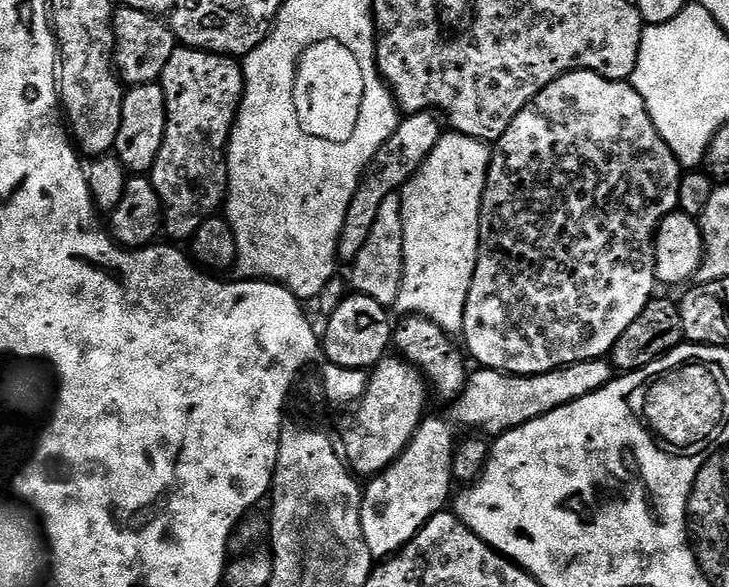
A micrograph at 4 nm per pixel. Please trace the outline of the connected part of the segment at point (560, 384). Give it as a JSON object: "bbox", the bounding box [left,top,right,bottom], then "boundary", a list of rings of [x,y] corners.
{"bbox":[360,358,614,557],"boundary":[[[604,358],[578,362],[537,376],[515,376],[489,368],[473,371],[459,396],[451,401],[452,420],[425,415],[414,438],[396,461],[367,481],[360,498],[360,521],[372,557],[395,556],[420,533],[430,518],[449,507],[454,487],[452,463],[458,443],[456,431],[459,428],[477,428],[480,431],[477,433],[495,438],[578,398],[586,398],[586,394],[594,394],[594,390],[606,386],[612,379],[614,369]]]}

